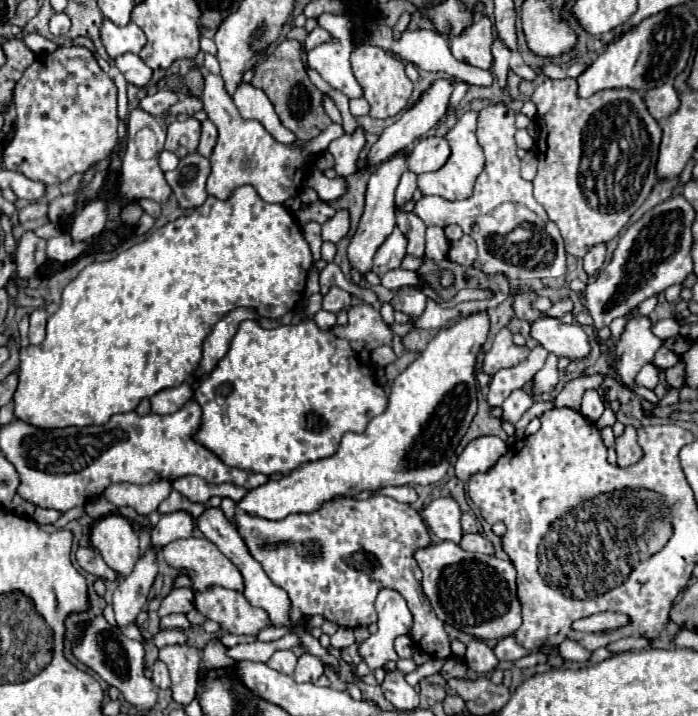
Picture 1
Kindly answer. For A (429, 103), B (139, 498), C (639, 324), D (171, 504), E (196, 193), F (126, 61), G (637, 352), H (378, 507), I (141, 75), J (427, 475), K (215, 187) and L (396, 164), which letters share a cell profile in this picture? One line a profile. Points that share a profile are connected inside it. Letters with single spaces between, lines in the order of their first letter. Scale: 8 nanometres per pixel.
A
B
C G
D
E
F I
H
J
K
L

